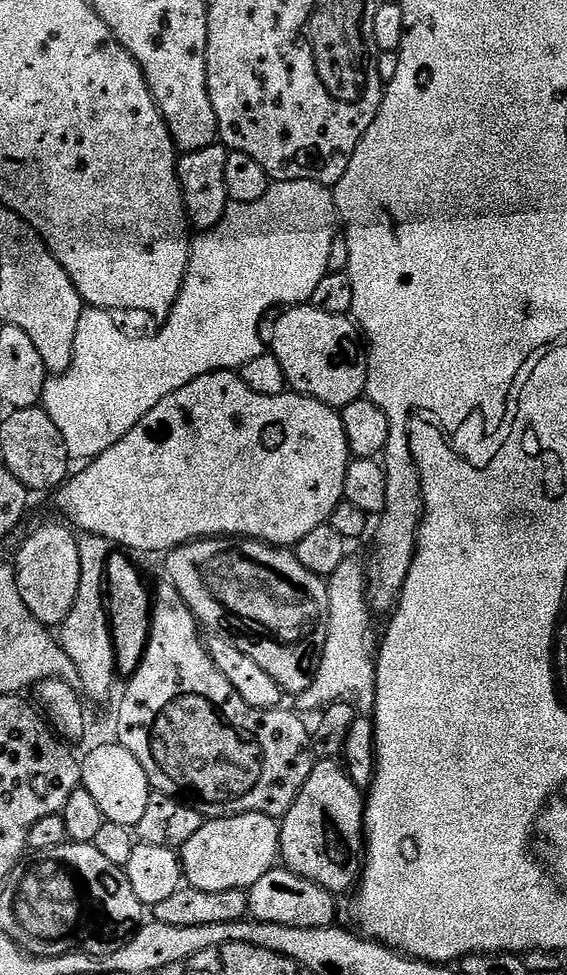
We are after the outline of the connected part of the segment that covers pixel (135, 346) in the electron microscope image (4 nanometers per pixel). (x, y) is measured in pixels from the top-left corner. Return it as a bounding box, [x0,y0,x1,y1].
[42,180,340,461]

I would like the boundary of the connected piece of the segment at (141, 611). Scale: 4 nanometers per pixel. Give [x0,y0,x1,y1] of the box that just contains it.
[104,551,154,678]

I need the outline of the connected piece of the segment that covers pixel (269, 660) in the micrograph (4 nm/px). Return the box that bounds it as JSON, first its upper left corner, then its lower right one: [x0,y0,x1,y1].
[164,536,328,694]

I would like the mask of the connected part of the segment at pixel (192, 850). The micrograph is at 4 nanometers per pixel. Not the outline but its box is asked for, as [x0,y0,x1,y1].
[182,812,280,892]

